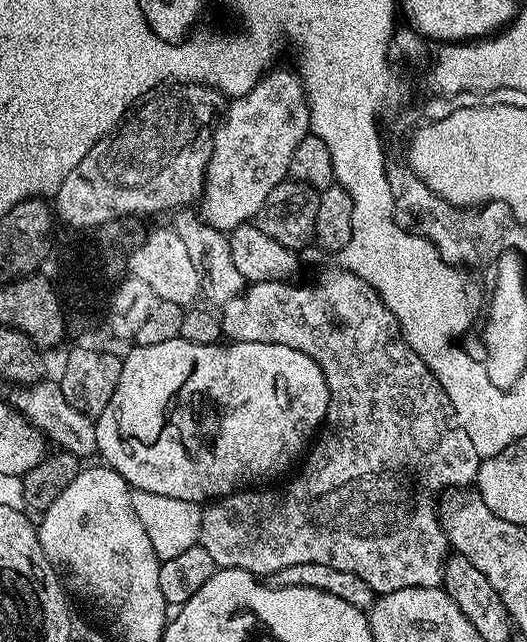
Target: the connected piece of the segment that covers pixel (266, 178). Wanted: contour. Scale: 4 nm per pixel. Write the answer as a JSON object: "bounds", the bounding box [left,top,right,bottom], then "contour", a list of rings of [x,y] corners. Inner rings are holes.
{"bounds":[198,67,310,234],"contour":[[[273,67],[244,96],[235,97],[223,109],[215,125],[212,133],[212,157],[204,175],[204,193],[198,201],[198,215],[220,232],[227,234],[240,224],[255,221],[270,190],[274,190],[274,186],[281,184],[288,176],[290,158],[294,155],[298,142],[310,134],[308,93],[304,90],[299,71],[289,68]]]}

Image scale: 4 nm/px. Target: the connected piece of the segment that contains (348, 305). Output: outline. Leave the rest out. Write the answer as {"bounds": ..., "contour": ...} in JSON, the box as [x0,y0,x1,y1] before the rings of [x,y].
{"bounds":[199,271,482,594],"contour":[[[335,271],[326,273],[317,284],[294,284],[295,282],[287,280],[249,283],[246,290],[227,301],[223,305],[224,312],[219,313],[220,331],[229,341],[285,344],[294,350],[302,350],[302,354],[314,358],[314,362],[318,362],[326,378],[328,415],[324,417],[318,439],[307,453],[308,461],[306,461],[307,456],[303,461],[304,469],[285,488],[276,488],[273,492],[241,490],[211,501],[201,511],[199,547],[204,548],[206,554],[210,554],[210,558],[214,558],[217,568],[246,570],[257,578],[271,577],[273,572],[286,570],[286,566],[298,566],[302,562],[318,562],[321,566],[334,566],[334,570],[346,570],[350,574],[358,574],[358,578],[362,578],[362,582],[366,582],[366,586],[370,586],[376,594],[407,588],[438,588],[443,585],[444,562],[450,555],[450,545],[440,525],[438,497],[453,486],[475,485],[482,458],[478,450],[474,450],[474,442],[470,442],[470,434],[466,434],[446,390],[442,390],[438,378],[428,369],[426,361],[418,354],[414,354],[414,350],[406,342],[398,318],[390,314],[379,294],[369,284],[362,282],[362,278],[358,278],[352,272]]]}

